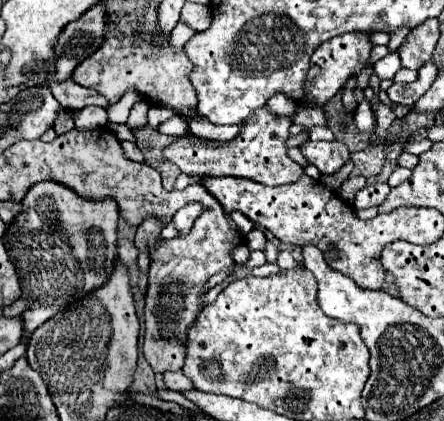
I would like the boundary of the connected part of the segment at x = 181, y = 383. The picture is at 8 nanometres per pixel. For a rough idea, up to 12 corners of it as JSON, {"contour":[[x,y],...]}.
{"contour":[[166,371],[164,385],[178,393],[192,389],[182,371]]}

